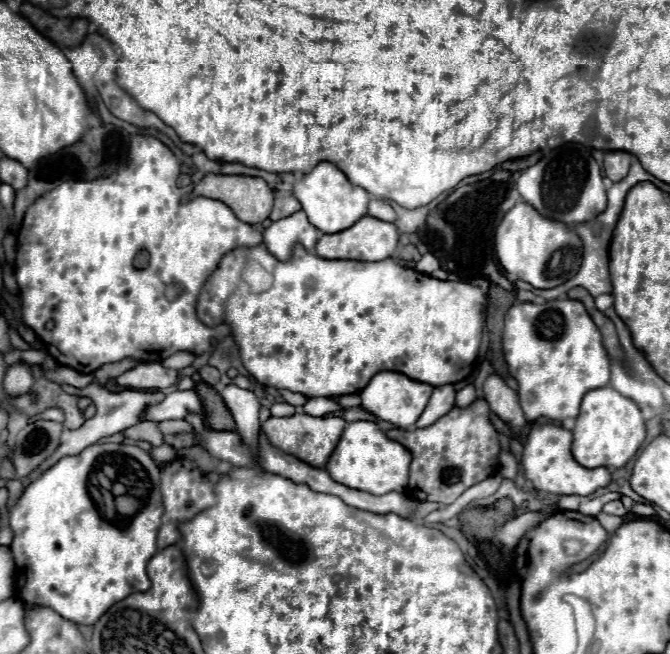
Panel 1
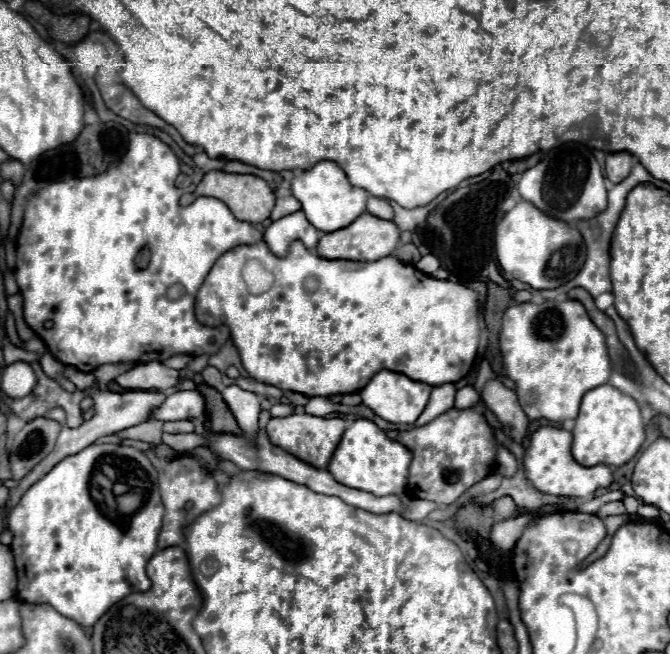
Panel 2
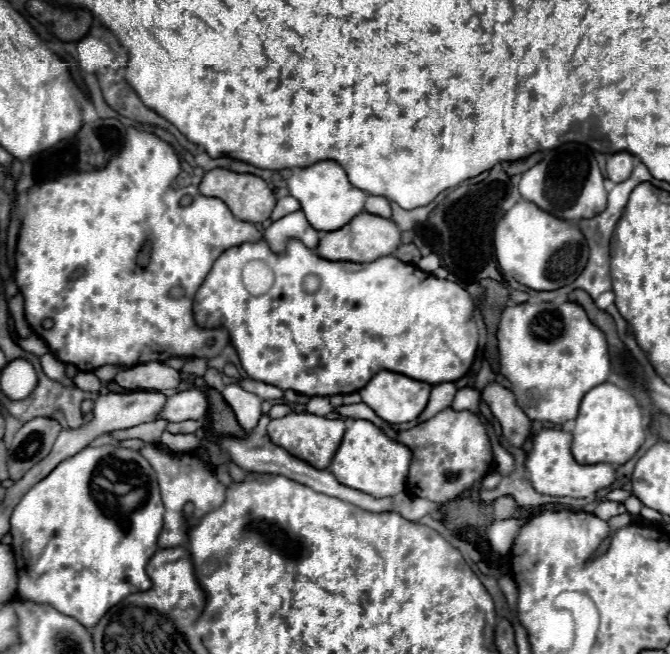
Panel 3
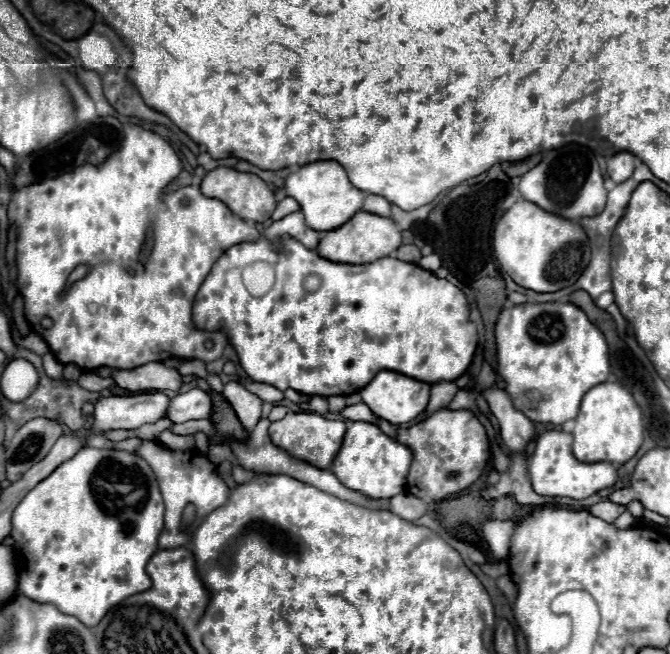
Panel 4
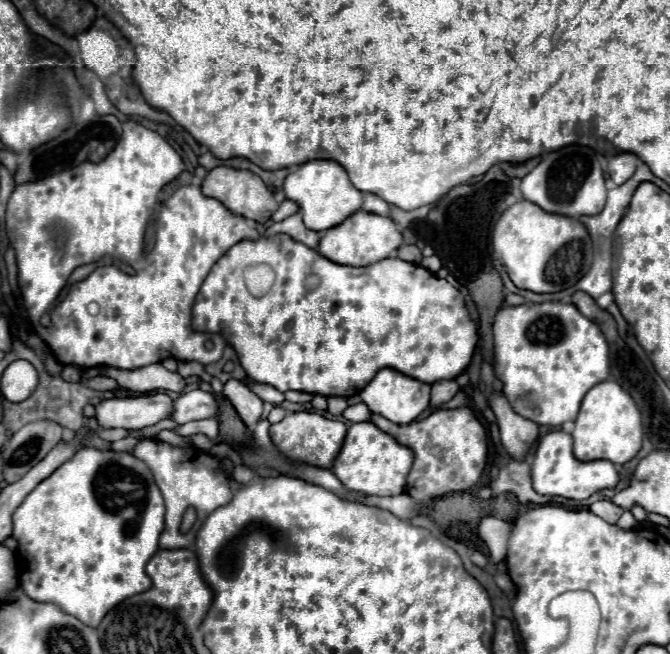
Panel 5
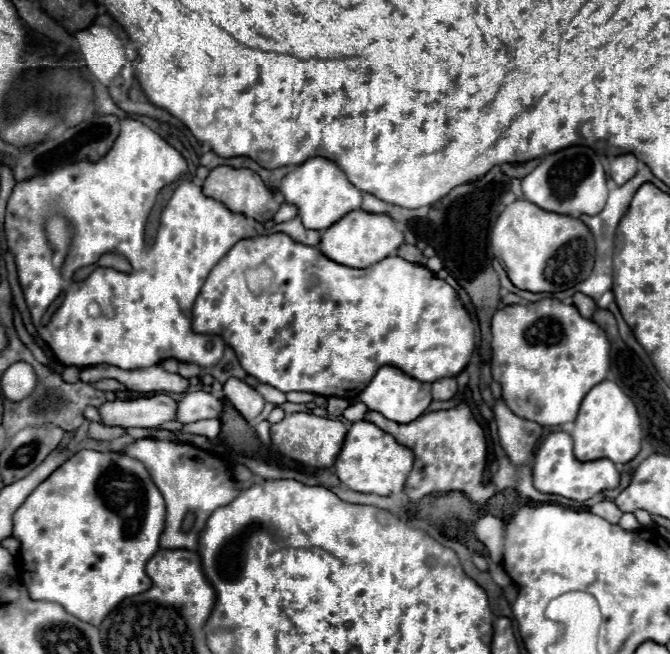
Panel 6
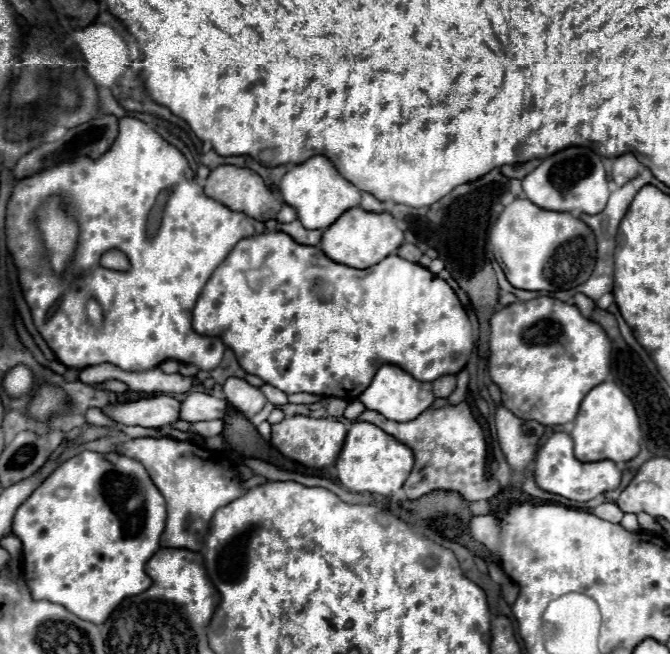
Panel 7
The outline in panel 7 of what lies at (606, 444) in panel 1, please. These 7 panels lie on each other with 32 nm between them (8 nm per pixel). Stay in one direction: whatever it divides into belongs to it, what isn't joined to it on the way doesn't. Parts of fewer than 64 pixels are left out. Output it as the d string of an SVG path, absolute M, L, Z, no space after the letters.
M602 382L584 396L570 434L574 438L574 454L580 462L628 462L640 452L640 418L632 400L614 382Z

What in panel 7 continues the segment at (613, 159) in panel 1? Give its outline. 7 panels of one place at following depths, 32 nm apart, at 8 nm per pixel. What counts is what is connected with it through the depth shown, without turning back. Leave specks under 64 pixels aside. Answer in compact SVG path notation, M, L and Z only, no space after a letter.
M624 154L624 156L614 158L614 164L612 164L612 180L618 186L622 186L628 180L632 180L634 176L638 176L638 172L640 172L640 162L632 154Z

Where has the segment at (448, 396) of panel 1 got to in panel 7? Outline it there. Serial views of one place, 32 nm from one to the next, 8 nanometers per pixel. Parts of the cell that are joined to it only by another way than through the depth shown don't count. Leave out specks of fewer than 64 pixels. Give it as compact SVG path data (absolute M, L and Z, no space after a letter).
M442 376L434 380L434 396L448 398L456 390L456 376Z

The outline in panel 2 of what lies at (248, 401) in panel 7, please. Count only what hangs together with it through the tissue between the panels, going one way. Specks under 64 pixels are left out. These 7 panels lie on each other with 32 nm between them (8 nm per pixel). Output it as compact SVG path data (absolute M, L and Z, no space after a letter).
M236 384L226 386L222 392L222 398L226 400L228 408L232 410L238 428L242 430L242 436L246 440L252 440L258 430L258 414L260 414L260 398L254 392L242 390Z

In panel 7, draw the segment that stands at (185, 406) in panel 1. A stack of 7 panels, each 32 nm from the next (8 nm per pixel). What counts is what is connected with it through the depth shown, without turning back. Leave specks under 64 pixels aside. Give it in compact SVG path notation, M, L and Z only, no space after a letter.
M192 392L180 402L180 420L198 422L198 420L220 420L228 410L228 402L214 398L204 392Z

